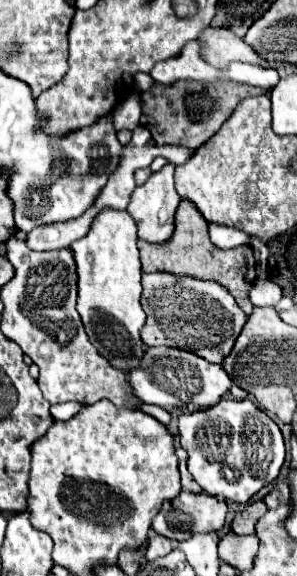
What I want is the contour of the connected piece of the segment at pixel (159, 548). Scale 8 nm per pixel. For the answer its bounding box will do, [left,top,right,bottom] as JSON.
[147,534,173,560]

